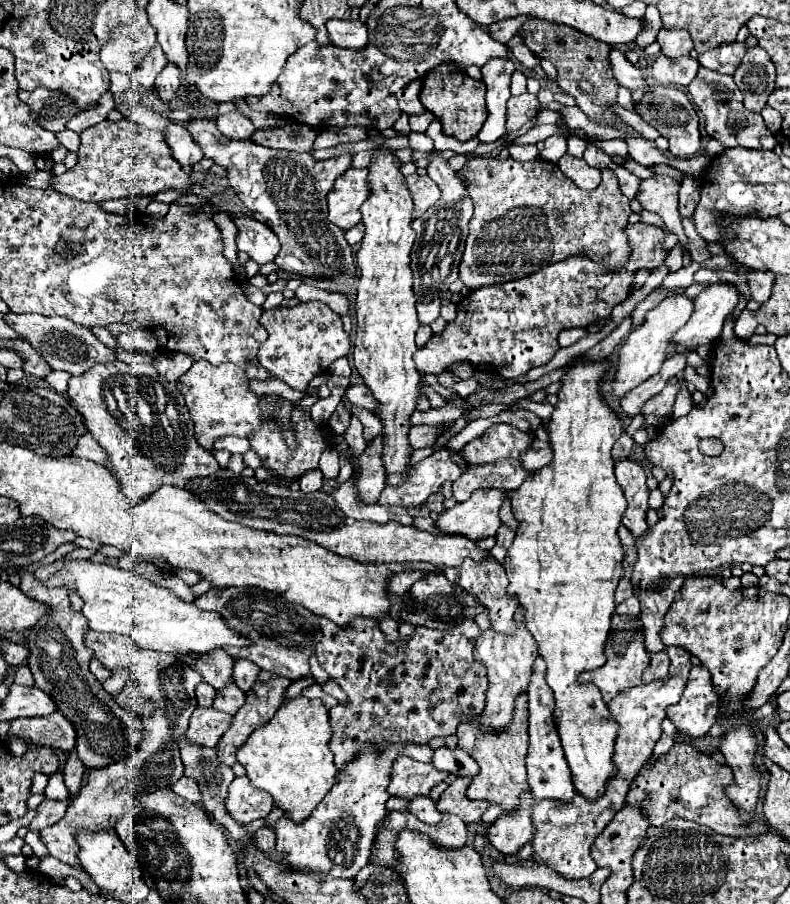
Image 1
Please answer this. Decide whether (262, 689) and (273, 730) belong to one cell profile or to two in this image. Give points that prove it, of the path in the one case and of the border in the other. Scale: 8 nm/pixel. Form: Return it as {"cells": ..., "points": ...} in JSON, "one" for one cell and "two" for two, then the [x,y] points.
{"cells":"two","points":[[239,749],[256,727],[267,723],[268,719],[275,715],[276,707],[279,707],[279,704],[285,699]]}

